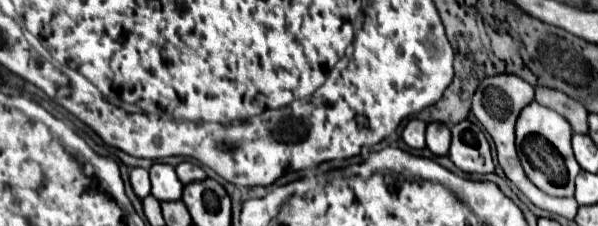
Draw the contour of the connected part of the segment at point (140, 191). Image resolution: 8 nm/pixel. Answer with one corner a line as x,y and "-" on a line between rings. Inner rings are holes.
134,167
130,171
130,181
132,181
132,187
134,187
134,191
136,191
136,195
140,199
144,199
150,193
150,179
148,179
148,171
146,169

